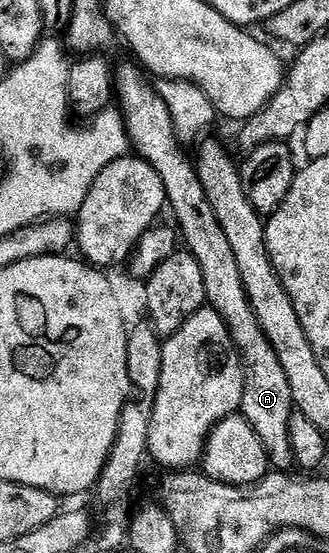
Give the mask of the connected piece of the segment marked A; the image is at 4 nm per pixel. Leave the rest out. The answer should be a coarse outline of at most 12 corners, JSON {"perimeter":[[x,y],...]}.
{"perimeter":[[125,67],[115,99],[241,353],[240,414],[274,460],[295,414],[235,253],[160,93]]}

